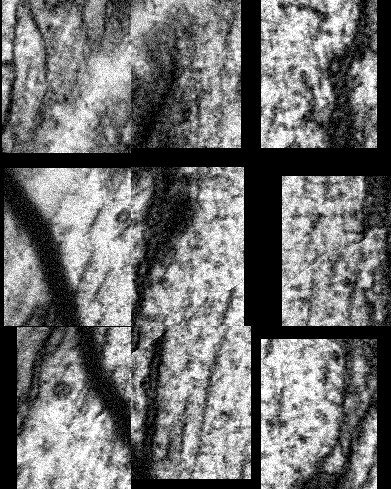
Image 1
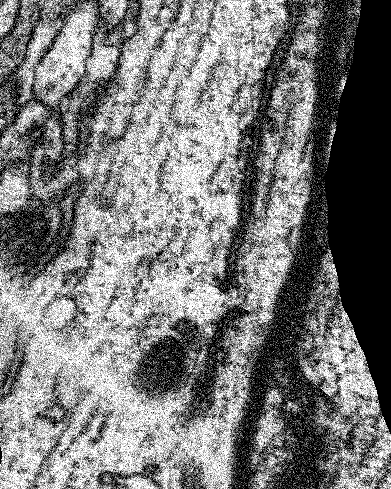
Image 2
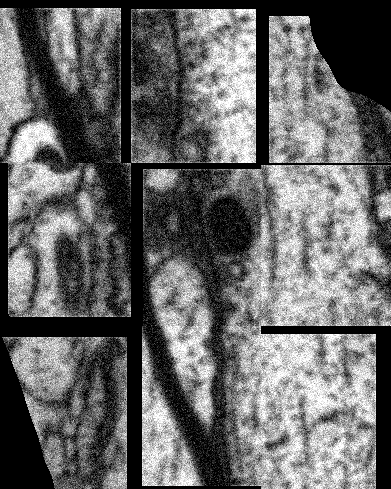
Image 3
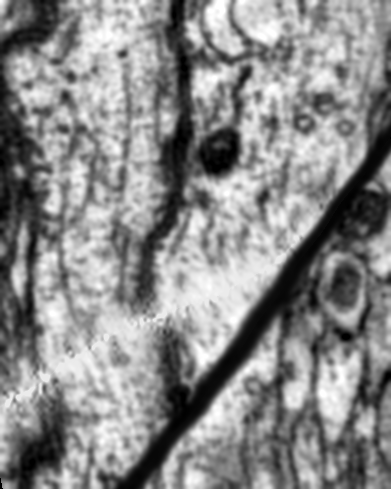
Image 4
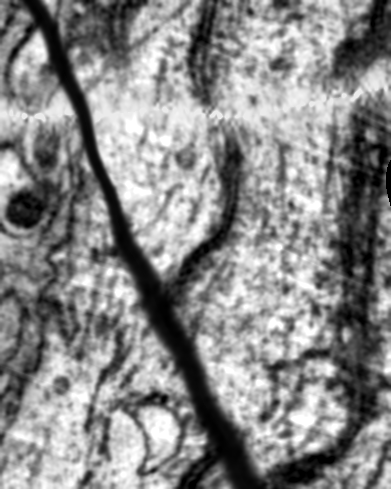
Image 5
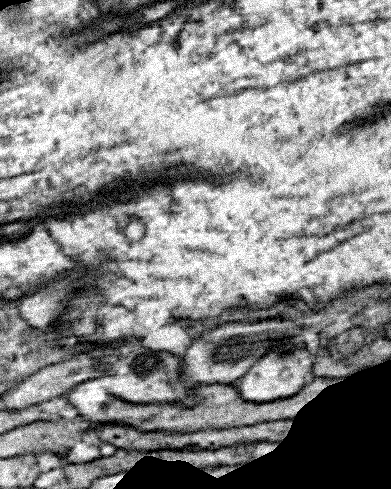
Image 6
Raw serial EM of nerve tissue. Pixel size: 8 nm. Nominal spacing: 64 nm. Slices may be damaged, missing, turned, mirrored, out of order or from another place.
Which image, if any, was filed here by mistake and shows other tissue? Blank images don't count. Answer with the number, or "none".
none

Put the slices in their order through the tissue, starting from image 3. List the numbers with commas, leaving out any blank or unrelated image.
3, 1, 6, 5, 4, 2

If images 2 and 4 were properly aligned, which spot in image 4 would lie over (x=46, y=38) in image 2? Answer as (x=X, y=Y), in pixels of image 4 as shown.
(x=361, y=416)

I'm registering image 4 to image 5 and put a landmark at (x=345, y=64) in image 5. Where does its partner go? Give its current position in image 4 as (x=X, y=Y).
(x=45, y=422)

